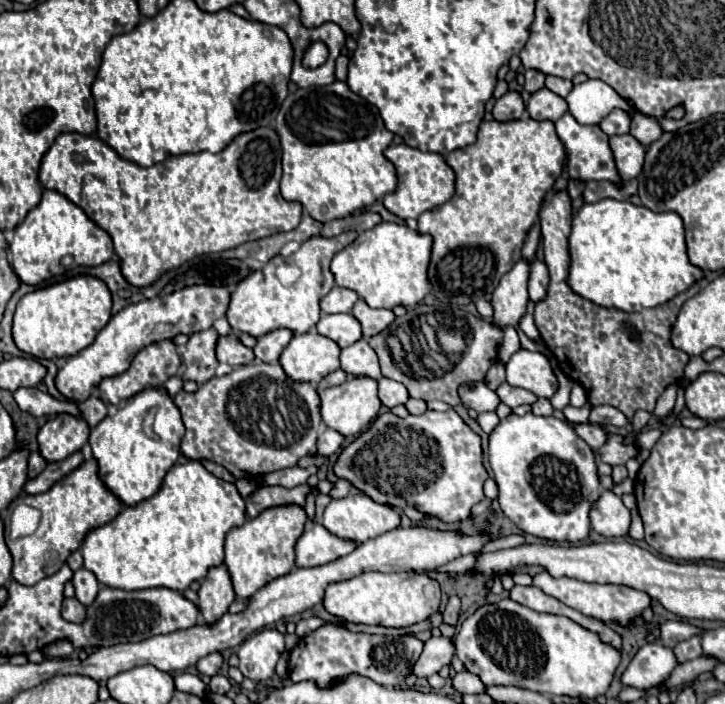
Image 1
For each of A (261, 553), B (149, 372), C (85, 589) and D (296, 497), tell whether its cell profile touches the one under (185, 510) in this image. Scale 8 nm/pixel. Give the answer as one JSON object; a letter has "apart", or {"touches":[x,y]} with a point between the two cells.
{"A":{"touches":[225,537]},"B":"apart","C":{"touches":[93,574]},"D":{"touches":[244,507]}}

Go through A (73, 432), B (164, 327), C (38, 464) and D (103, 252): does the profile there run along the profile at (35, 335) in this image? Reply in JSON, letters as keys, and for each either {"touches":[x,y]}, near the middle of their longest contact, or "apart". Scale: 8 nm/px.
{"A":"apart","B":{"touches":[93,341]},"C":"apart","D":{"touches":[52,281]}}

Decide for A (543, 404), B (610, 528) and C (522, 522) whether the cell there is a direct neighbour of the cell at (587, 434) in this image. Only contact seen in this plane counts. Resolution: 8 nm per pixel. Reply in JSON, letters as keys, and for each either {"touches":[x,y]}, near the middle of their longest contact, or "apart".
{"A":"apart","B":"apart","C":{"touches":[580,437]}}

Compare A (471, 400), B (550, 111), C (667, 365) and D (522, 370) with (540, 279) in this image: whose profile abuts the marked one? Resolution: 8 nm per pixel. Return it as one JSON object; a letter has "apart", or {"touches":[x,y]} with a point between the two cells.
{"A":"apart","B":"apart","C":{"touches":[548,282]},"D":"apart"}

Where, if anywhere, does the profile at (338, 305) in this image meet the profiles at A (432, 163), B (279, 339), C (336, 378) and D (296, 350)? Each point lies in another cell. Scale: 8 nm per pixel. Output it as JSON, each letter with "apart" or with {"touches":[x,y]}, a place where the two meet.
{"A":"apart","B":"apart","C":"apart","D":"apart"}

